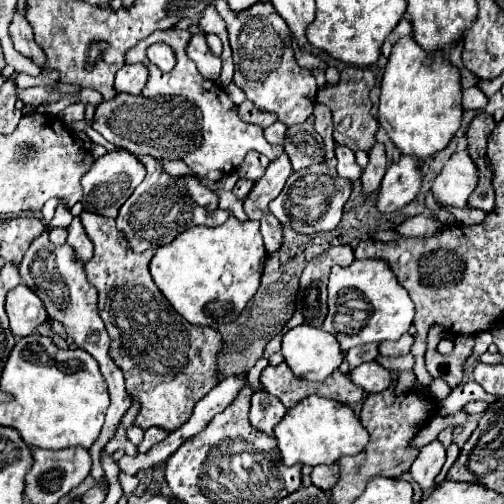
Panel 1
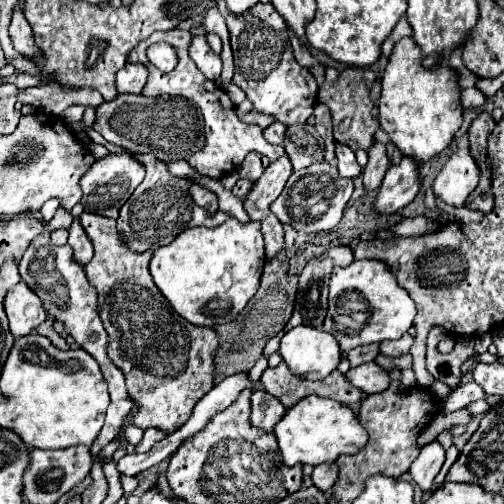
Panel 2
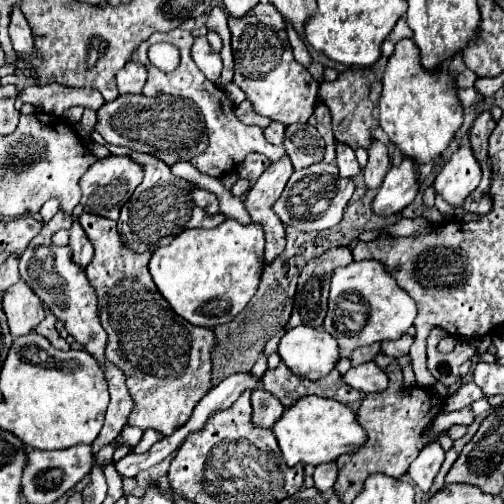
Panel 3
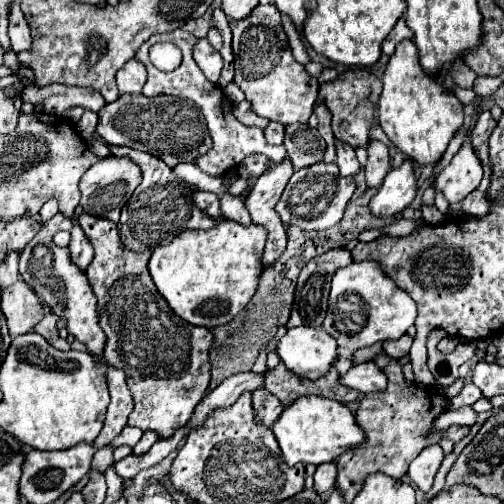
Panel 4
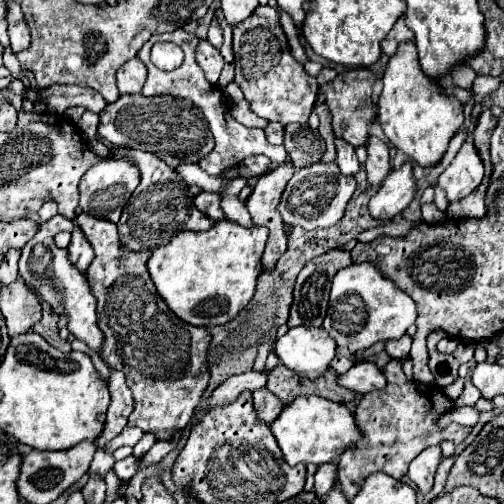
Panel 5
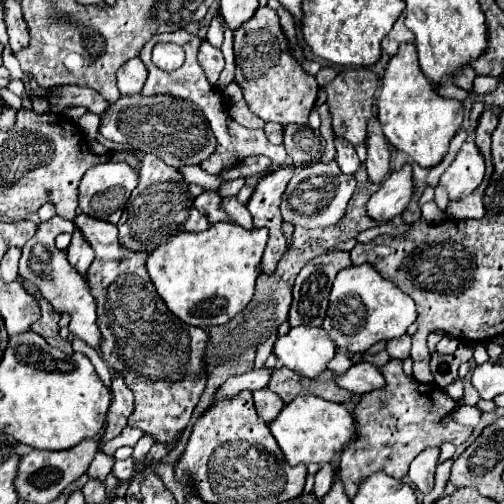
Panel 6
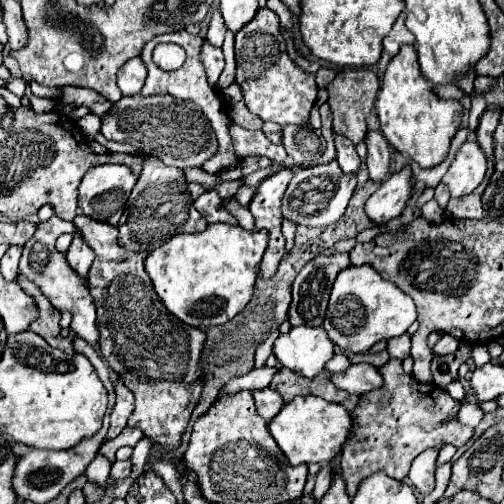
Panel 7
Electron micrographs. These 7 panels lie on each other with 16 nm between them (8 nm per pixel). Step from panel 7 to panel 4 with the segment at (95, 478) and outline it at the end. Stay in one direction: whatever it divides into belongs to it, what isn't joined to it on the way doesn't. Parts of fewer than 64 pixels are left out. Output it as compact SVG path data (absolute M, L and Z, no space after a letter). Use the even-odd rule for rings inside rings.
M105 446L94 454L90 472L98 470L104 474L106 468L112 466L114 463L112 448L110 448L110 446Z

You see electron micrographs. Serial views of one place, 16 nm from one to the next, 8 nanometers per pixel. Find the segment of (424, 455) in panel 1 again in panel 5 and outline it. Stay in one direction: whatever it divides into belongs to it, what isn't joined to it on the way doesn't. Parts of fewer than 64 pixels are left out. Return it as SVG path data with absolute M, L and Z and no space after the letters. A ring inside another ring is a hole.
M428 446L412 460L408 476L424 494L430 492L430 488L434 484L434 474L436 474L440 462L442 462L440 446Z

